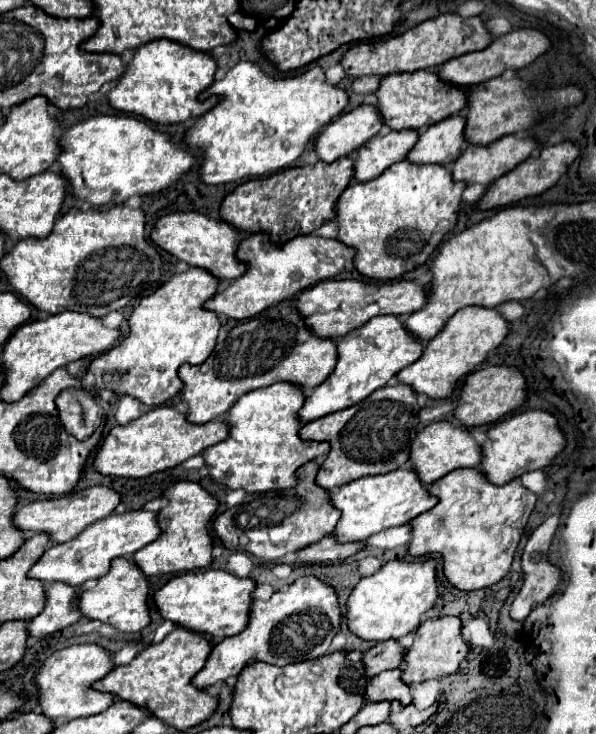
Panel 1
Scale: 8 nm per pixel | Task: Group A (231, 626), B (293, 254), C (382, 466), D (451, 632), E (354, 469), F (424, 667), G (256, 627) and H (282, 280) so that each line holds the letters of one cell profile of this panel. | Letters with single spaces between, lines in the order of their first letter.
A
B H
C E
D F
G

